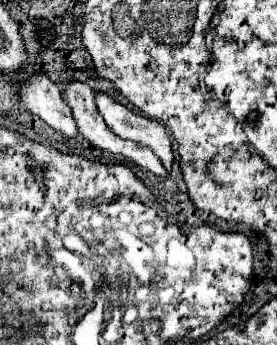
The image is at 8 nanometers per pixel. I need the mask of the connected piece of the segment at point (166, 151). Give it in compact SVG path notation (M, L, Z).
M97 93L95 101L99 107L99 113L103 115L105 123L113 133L117 133L121 139L137 141L151 147L159 155L163 167L171 171L171 165L173 165L171 139L167 135L167 129L161 123L129 111L127 107L119 105L105 93Z

